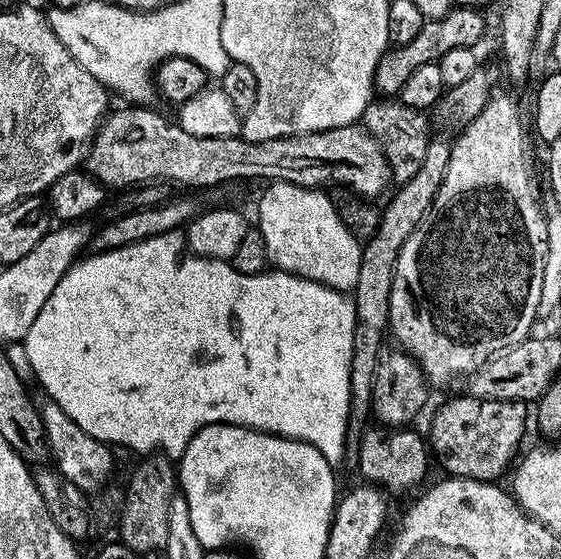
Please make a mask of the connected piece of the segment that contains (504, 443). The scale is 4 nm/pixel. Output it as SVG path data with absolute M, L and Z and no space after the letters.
M469 395L444 402L435 411L428 432L428 445L437 464L439 461L452 477L497 482L498 476L506 468L511 468L519 452L518 444L526 433L526 409L528 405L525 401L480 399Z

